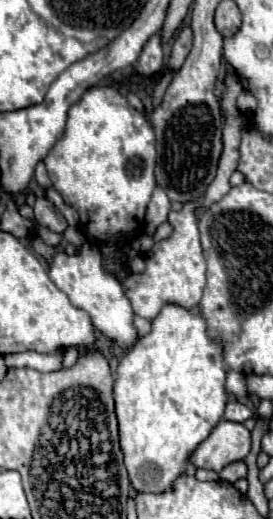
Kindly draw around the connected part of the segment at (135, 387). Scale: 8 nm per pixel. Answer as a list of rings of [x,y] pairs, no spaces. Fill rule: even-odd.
[[[166,303],[152,321],[152,331],[130,347],[128,355],[118,363],[114,383],[116,415],[120,425],[120,447],[132,485],[144,493],[160,493],[172,487],[174,479],[184,473],[190,453],[202,443],[214,425],[222,419],[228,391],[226,391],[226,363],[224,349],[208,335],[206,319],[200,311],[186,309],[176,303]]]

